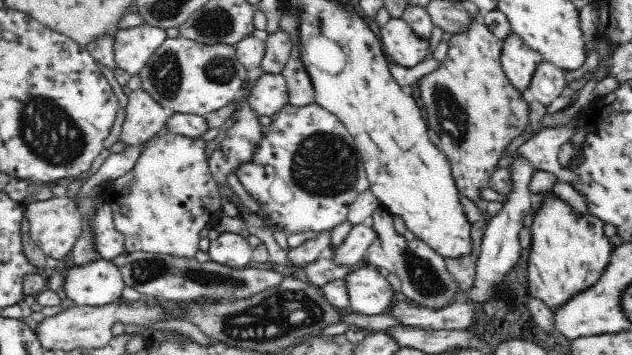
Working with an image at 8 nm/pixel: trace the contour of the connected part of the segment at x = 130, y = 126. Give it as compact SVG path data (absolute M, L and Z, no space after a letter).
M142 88L128 92L125 108L126 116L120 140L128 146L141 146L160 128L167 125L169 116L174 113Z

